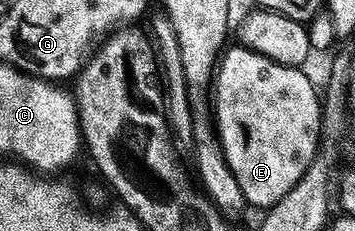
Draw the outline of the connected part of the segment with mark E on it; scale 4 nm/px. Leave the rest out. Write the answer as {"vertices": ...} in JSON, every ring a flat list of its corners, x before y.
{"vertices":[[244,45,230,46,215,71,217,130,225,159,250,208,268,209,283,201,303,181,321,146,323,99,304,70,284,67]]}

